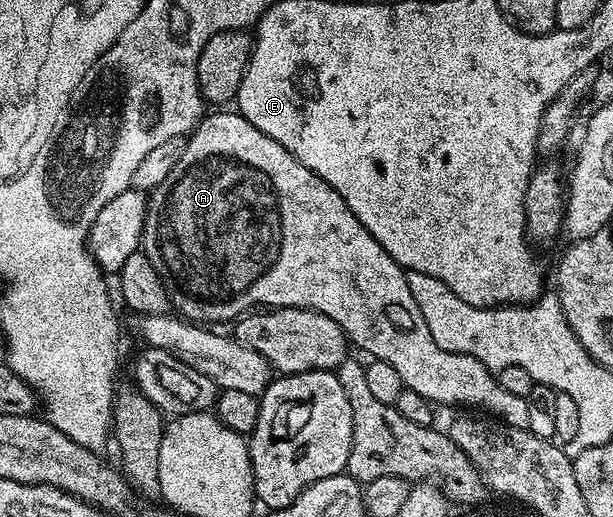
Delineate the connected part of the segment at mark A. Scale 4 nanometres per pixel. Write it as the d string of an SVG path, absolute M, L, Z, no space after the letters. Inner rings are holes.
M220 109L217 110L220 111L217 115L208 113L201 118L191 134L187 136L182 157L178 157L178 165L174 165L174 169L170 169L166 181L162 181L162 185L154 192L156 239L160 242L158 263L162 268L164 289L175 314L201 325L220 325L216 323L224 323L227 319L235 321L253 309L301 307L317 311L330 317L330 321L334 321L343 329L344 336L348 338L349 344L353 348L361 347L368 357L386 361L386 365L394 365L398 377L402 377L404 386L414 389L414 393L422 393L422 397L426 397L429 403L433 405L445 403L448 407L481 407L484 410L481 412L498 417L499 422L506 426L527 428L527 399L514 397L514 393L506 393L506 389L502 389L495 374L489 371L486 365L482 365L482 361L469 355L450 353L446 349L438 349L438 345L434 345L434 337L430 337L430 329L426 329L426 320L422 317L422 313L418 313L418 305L414 302L413 295L410 294L410 285L406 285L404 268L392 260L390 253L386 253L386 249L382 249L382 245L378 245L378 241L374 241L374 237L362 225L362 221L358 221L358 217L354 217L354 213L350 213L346 201L342 201L342 197L334 188L326 185L326 181L322 181L322 177L318 177L318 173L306 169L306 165L302 165L302 161L298 161L298 157L291 155L285 147L278 145L278 141L274 141L274 137L266 137L266 133L262 133L262 129L254 129L254 125L250 125L250 121L246 121L244 115L235 110L232 110L233 112L228 110L232 109Z

